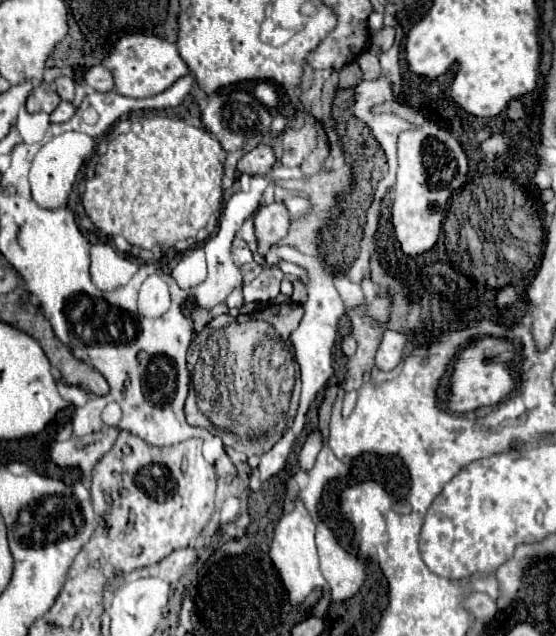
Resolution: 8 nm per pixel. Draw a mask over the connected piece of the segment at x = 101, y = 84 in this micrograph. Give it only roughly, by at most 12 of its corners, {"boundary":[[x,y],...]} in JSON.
{"boundary":[[104,65],[88,67],[82,81],[96,91],[114,89]]}

